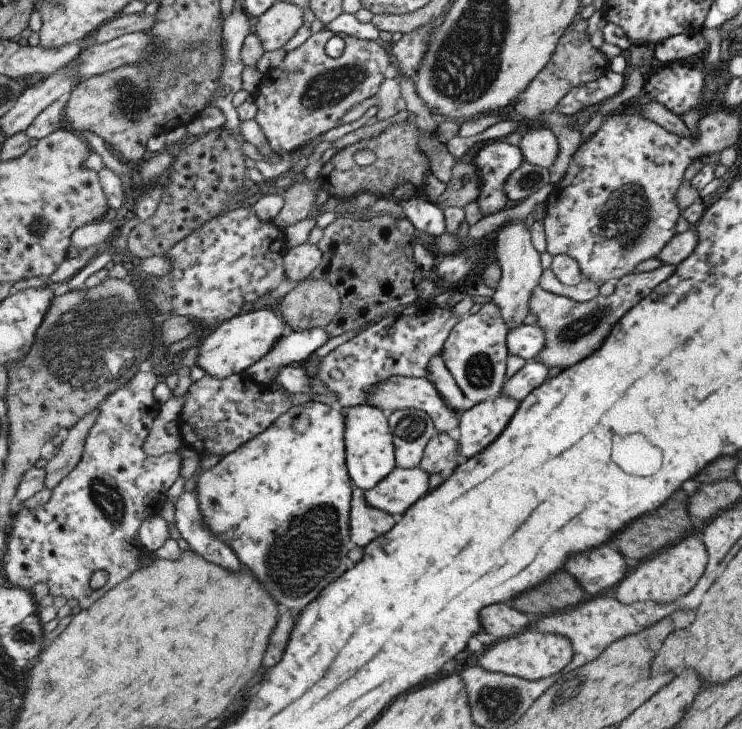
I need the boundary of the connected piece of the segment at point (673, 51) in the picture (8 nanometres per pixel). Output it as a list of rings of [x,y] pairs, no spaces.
[[[700,33],[675,35],[654,46],[652,59],[648,60],[648,64],[653,66],[666,62],[683,61],[703,55],[706,51],[707,42]]]

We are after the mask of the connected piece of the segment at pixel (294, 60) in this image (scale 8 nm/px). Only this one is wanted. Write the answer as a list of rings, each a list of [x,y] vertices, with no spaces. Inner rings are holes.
[[[320,30],[312,34],[302,45],[289,51],[281,63],[268,71],[262,77],[254,94],[257,112],[255,119],[262,126],[270,147],[275,153],[289,154],[303,148],[313,138],[322,136],[325,132],[333,130],[335,126],[341,126],[343,116],[355,108],[365,98],[371,98],[379,92],[381,84],[391,73],[391,60],[387,50],[376,41],[363,40],[356,36],[339,34],[331,30]],[[333,36],[340,36],[344,41],[343,53],[336,58],[327,54],[325,46]]]

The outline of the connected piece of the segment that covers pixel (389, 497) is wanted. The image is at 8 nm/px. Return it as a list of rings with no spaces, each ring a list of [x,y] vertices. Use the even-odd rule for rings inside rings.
[[[397,467],[377,487],[367,490],[369,504],[391,514],[405,514],[429,492],[429,475],[421,467]]]

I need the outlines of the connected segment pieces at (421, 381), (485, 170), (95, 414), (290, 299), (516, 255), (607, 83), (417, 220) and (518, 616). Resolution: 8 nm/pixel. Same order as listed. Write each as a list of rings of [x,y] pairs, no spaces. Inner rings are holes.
[[[395,375],[394,378],[385,379],[374,391],[370,392],[370,405],[384,409],[388,414],[397,409],[419,409],[427,411],[434,419],[435,430],[438,433],[453,434],[457,432],[459,423],[459,414],[451,410],[445,404],[441,393],[436,386],[427,377],[410,377],[401,375],[400,378]]]
[[[504,138],[491,140],[478,152],[472,162],[480,179],[480,195],[475,202],[482,217],[511,206],[505,192],[506,180],[525,160],[521,147],[509,144]]]
[[[101,409],[93,411],[69,429],[68,437],[58,448],[55,456],[49,458],[46,466],[46,486],[53,490],[81,462],[84,444],[100,417]]]
[[[309,276],[277,301],[276,312],[292,331],[325,328],[339,314],[341,296],[329,281]]]
[[[513,220],[503,224],[494,234],[494,253],[503,274],[499,286],[494,292],[493,300],[499,305],[503,318],[512,329],[521,326],[530,312],[530,300],[537,290],[543,266],[541,253],[531,242],[531,230],[524,221]]]
[[[610,70],[605,71],[599,78],[573,86],[567,91],[567,94],[557,105],[556,112],[558,116],[568,116],[576,112],[584,112],[585,108],[601,104],[607,98],[615,96],[623,88],[625,74],[613,73]]]
[[[425,195],[411,197],[399,202],[406,218],[414,225],[416,233],[428,233],[435,239],[445,234],[443,211],[427,200]]]
[[[493,604],[487,612],[483,612],[483,628],[495,638],[506,639],[518,635],[525,631],[527,624],[529,618],[507,604]]]

